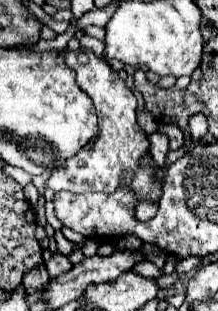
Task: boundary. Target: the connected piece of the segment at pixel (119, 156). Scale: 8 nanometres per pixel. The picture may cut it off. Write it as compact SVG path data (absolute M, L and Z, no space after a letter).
M62 50L66 64L76 74L76 84L92 98L98 114L98 136L82 146L82 150L66 160L66 166L58 166L52 176L46 180L44 188L54 192L68 190L74 194L86 192L114 192L118 188L120 176L126 170L134 170L132 190L136 192L138 200L160 200L162 184L154 184L154 164L148 168L138 168L142 154L148 152L148 136L136 124L136 96L128 90L126 82L118 76L118 72L102 58L92 52L92 64L82 64L78 60L78 50Z

